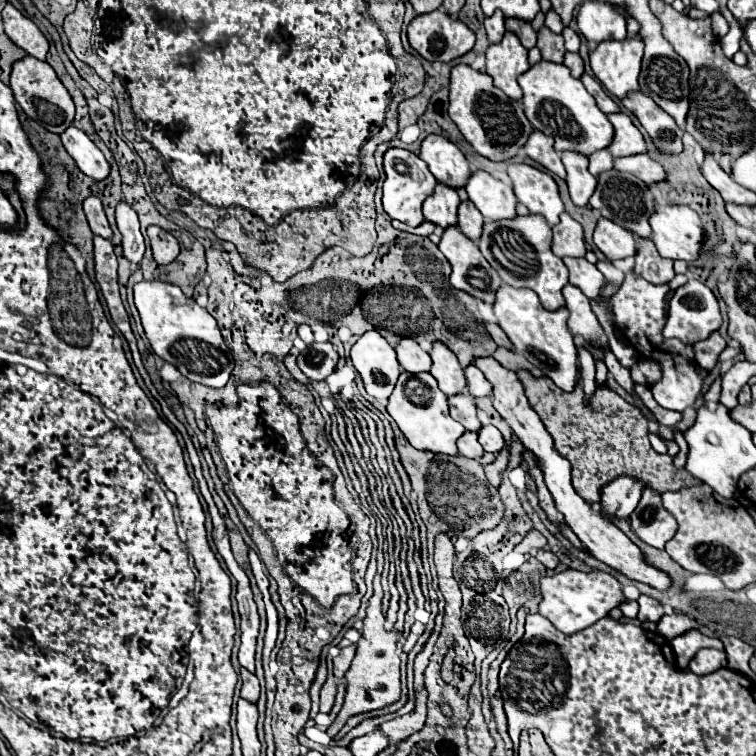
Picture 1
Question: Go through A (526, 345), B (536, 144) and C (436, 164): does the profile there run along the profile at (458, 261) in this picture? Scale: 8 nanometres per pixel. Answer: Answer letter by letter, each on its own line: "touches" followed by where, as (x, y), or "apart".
A: touches (495, 292)
B: apart
C: apart

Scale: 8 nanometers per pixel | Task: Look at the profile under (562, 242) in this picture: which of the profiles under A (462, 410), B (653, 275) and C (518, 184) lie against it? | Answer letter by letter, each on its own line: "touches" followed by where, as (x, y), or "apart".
A: apart
B: apart
C: touches (558, 218)

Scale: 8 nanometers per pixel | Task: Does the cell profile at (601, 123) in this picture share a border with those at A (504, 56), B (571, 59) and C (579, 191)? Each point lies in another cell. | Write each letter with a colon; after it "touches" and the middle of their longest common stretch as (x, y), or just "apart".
A: touches (519, 84)
B: touches (570, 71)
C: touches (575, 151)

